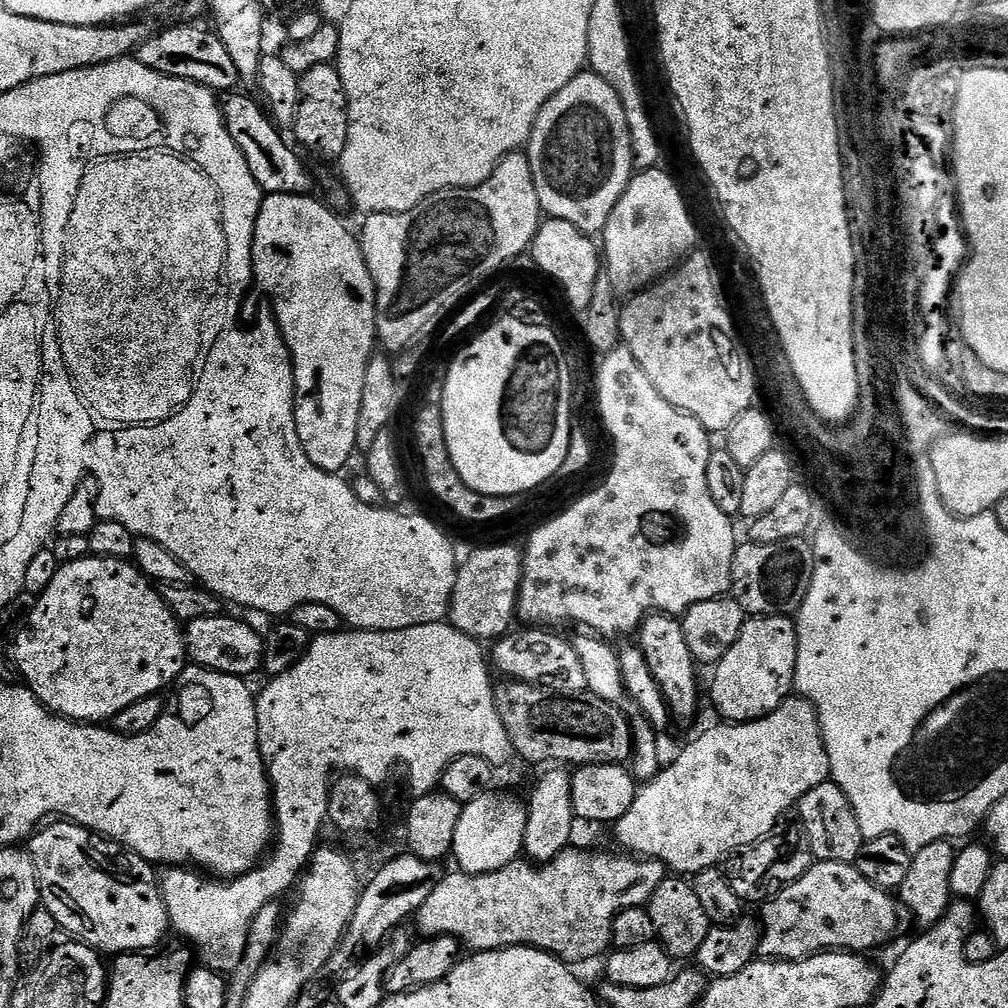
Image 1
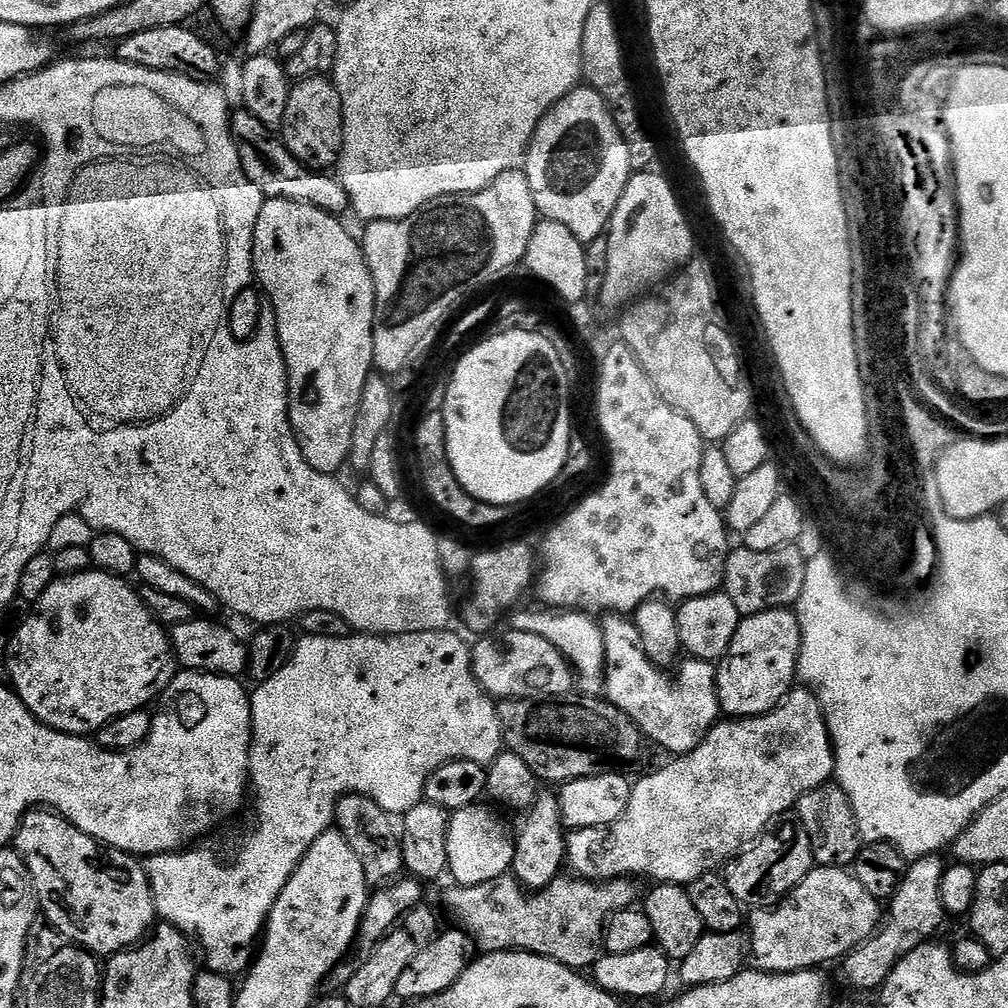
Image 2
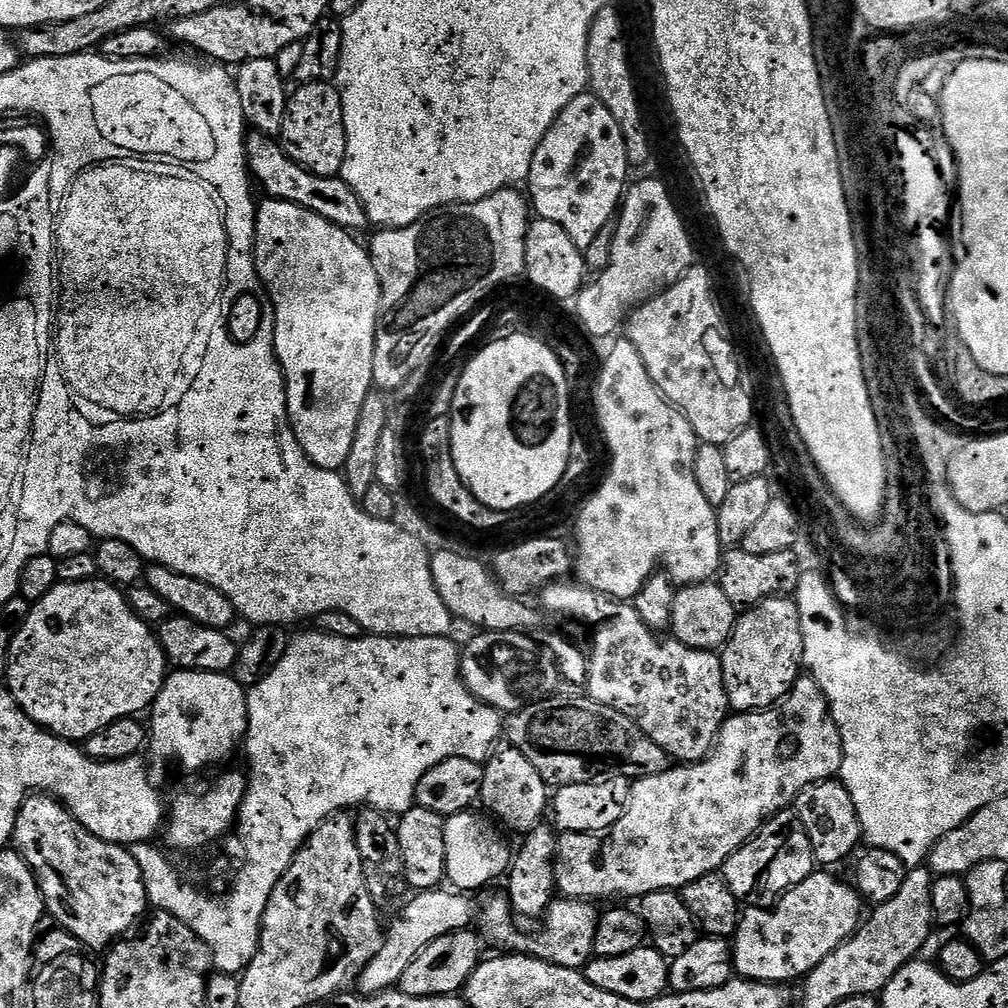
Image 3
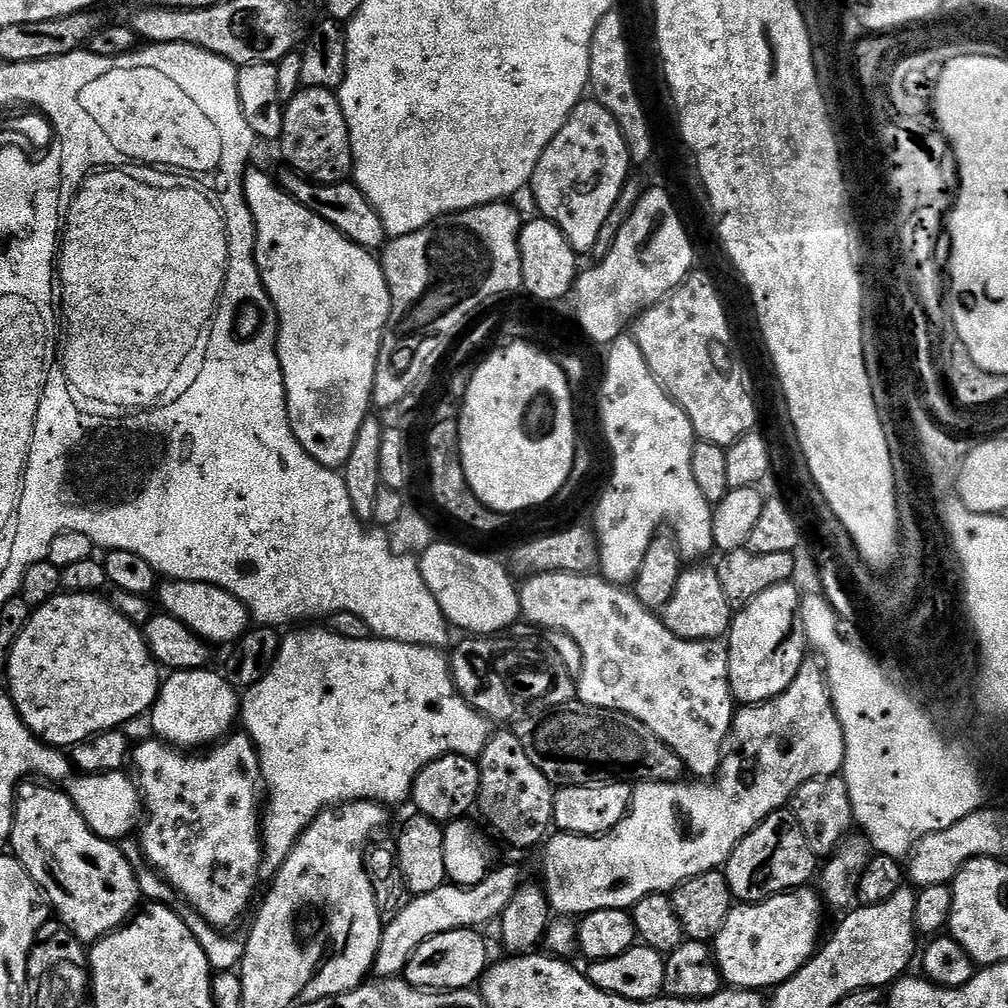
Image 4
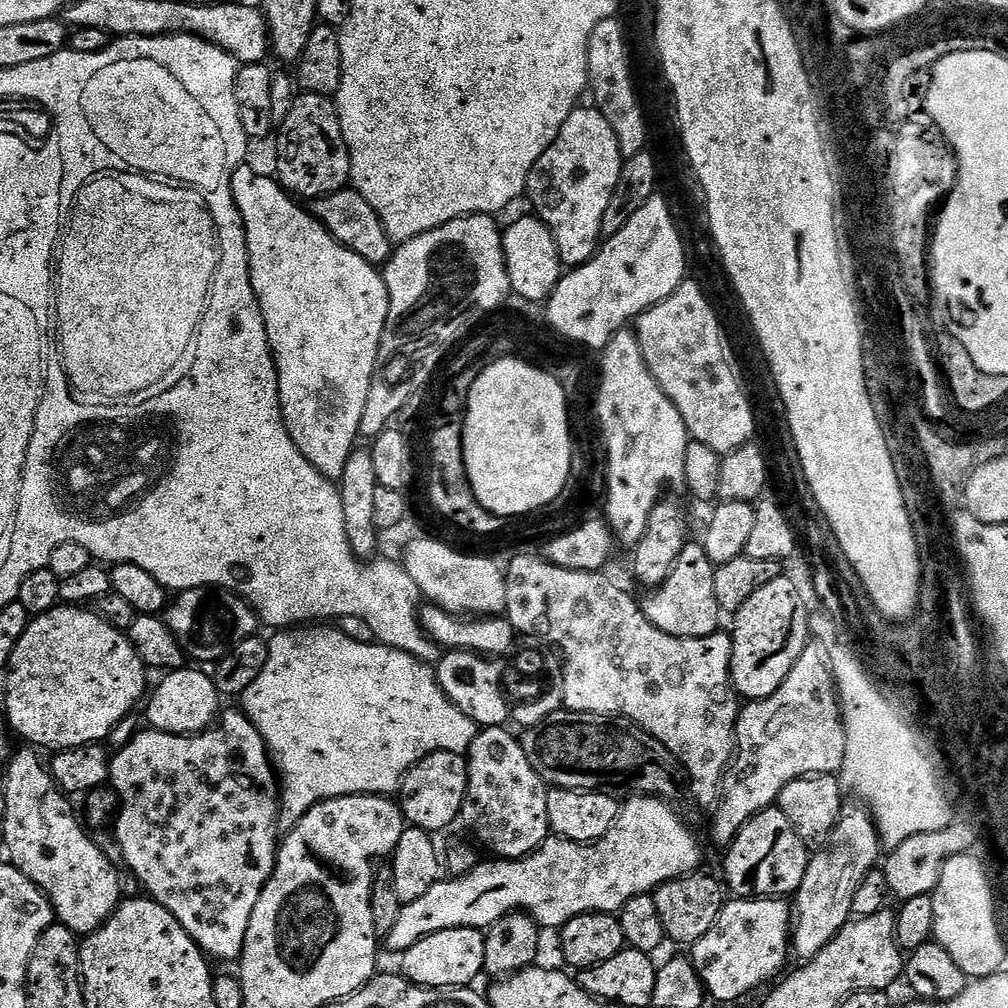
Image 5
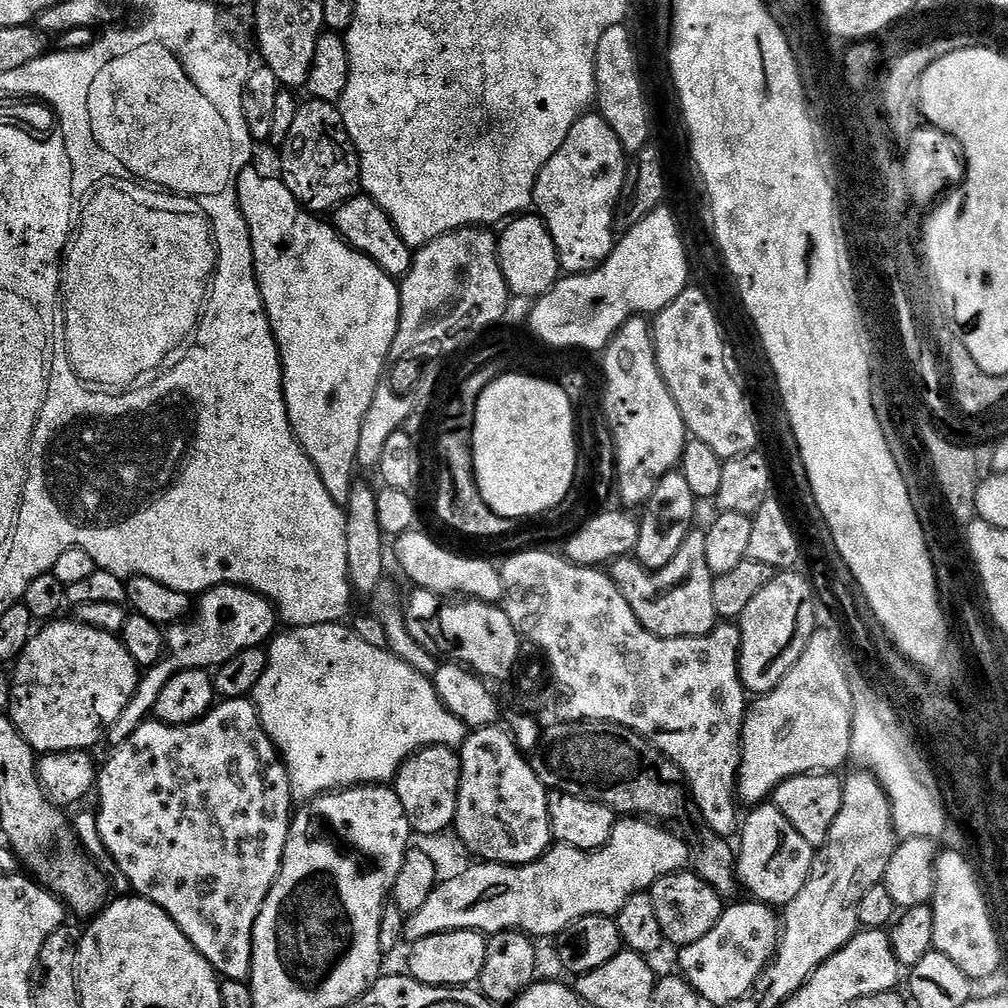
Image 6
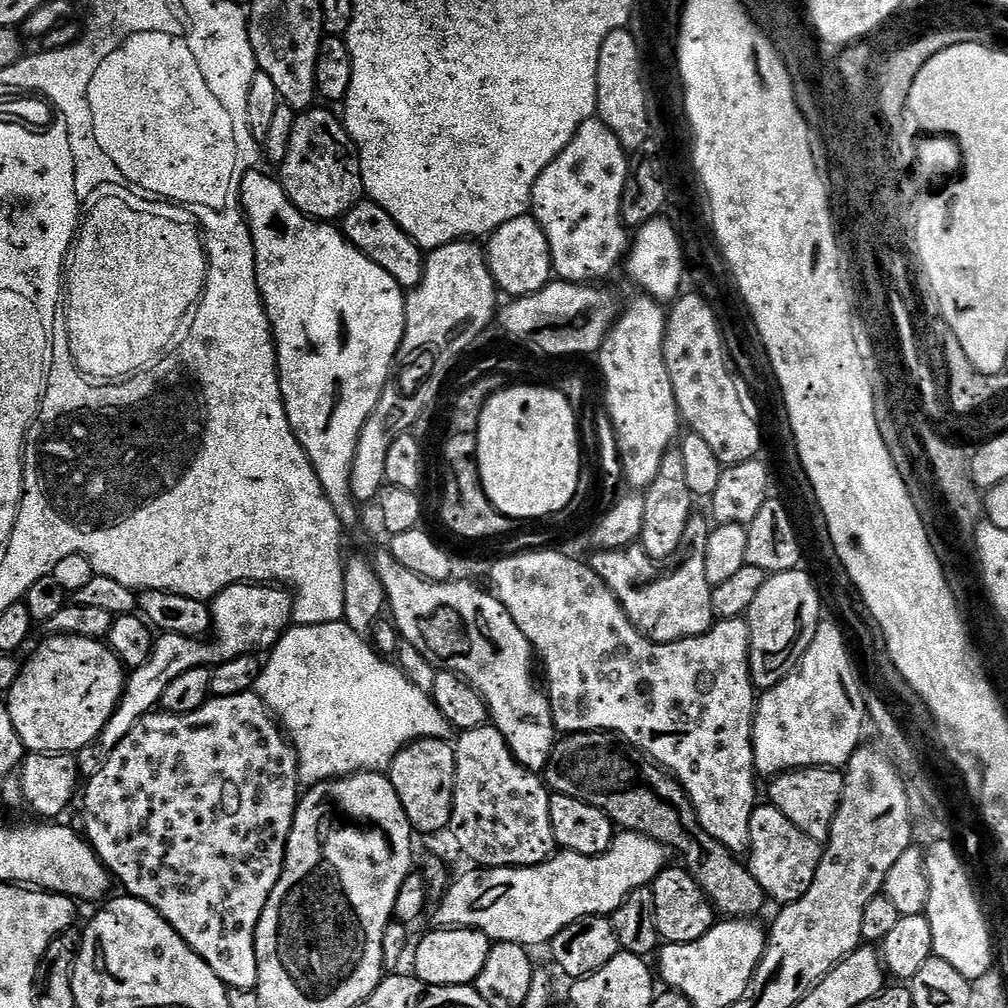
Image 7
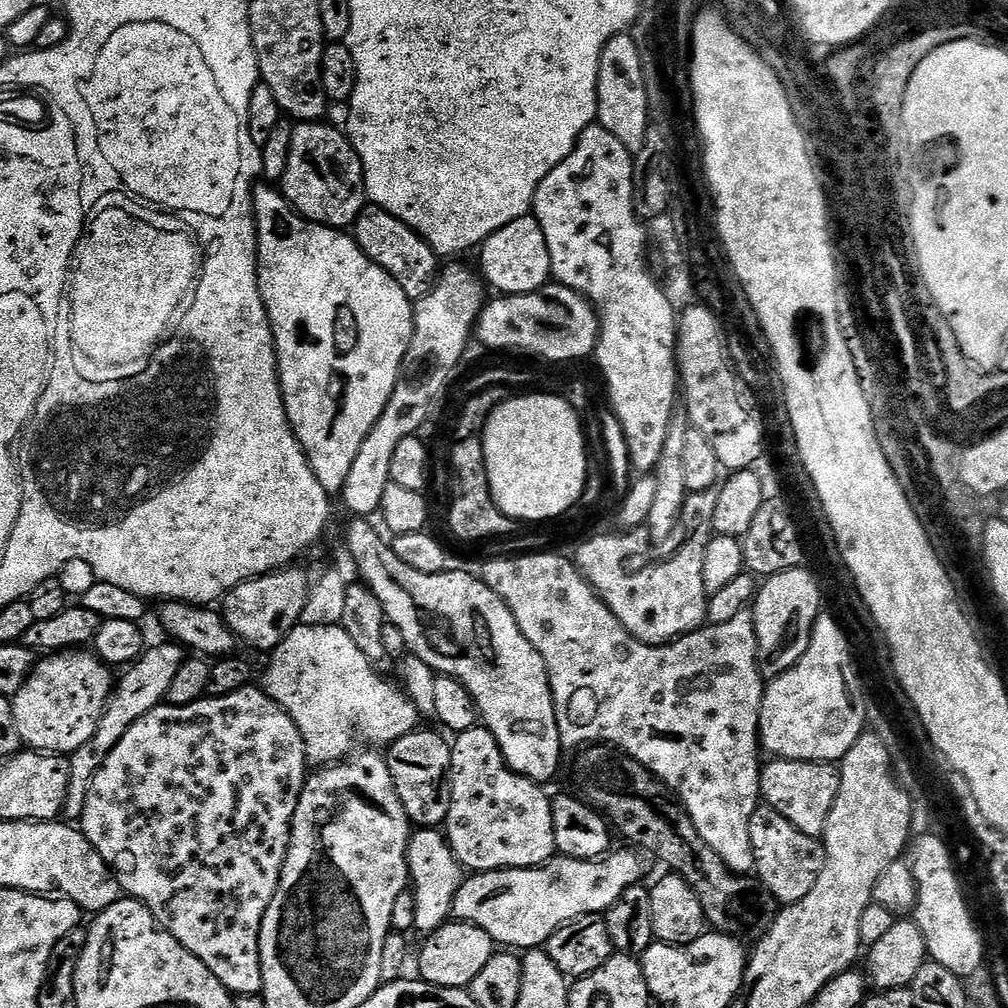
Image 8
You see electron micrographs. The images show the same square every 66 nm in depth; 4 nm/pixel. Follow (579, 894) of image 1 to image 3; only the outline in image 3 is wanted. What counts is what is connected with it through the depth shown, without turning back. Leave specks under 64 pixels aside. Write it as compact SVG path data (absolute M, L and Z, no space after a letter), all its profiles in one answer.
M504 894L485 902L484 909L481 912L479 909L478 912L478 924L479 920L479 935L487 943L489 940L496 950L511 950L516 954L537 956L539 960L544 960L548 964L557 964L563 968L583 969L584 965L593 959L596 951L596 927L600 917L597 905L587 900L553 899L548 911L542 917L544 925L541 926L540 932L534 933L533 936L516 929L517 921L514 919L512 905Z

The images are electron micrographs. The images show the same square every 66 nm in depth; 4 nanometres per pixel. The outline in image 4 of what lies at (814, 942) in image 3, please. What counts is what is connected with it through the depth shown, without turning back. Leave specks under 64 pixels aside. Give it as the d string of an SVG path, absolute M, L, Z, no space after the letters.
M805 886L782 892L761 904L740 902L730 910L714 941L714 963L725 985L736 990L775 990L798 974L801 966L818 951L822 940L821 897L810 889Z

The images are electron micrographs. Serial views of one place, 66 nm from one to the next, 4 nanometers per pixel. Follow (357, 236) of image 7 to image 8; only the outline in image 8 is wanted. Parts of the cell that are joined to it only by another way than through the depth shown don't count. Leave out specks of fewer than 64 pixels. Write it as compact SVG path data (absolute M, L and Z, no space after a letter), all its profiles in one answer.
M366 206L362 210L354 225L354 239L373 264L382 266L382 270L386 270L386 274L390 274L390 278L394 278L394 282L398 282L398 286L402 286L404 293L414 302L431 292L442 271L435 250L417 232L410 230L406 222L381 208Z

